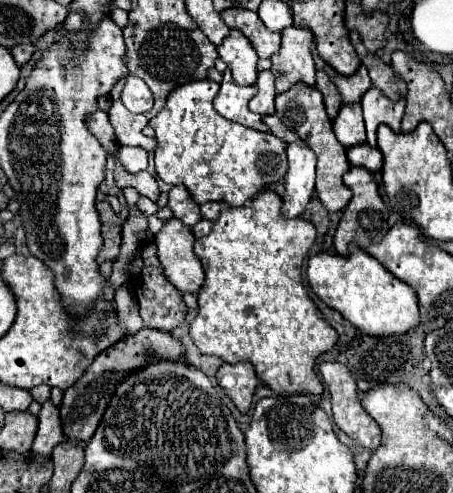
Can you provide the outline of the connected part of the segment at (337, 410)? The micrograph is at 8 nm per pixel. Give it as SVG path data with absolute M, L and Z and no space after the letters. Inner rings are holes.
M322 363L320 367L320 377L322 381L328 385L330 389L330 401L332 401L332 419L338 425L340 431L344 431L348 437L352 437L358 445L366 447L366 449L378 449L380 445L380 427L378 423L364 411L360 399L358 399L358 391L356 391L356 381L352 377L352 373L348 371L346 365L340 363Z

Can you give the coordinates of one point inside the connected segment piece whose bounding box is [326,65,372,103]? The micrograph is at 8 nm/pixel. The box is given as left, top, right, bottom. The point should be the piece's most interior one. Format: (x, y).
(352, 88)

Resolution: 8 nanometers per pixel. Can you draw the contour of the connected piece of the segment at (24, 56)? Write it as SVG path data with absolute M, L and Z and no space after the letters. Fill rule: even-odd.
M28 43L28 45L16 45L16 47L12 47L10 49L10 53L12 53L12 57L14 57L14 61L18 63L18 67L22 67L24 63L28 63L28 59L32 57L32 53L34 53L34 47Z

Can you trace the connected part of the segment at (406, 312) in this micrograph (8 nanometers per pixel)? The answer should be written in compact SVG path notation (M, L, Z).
M354 245L352 253L346 257L328 251L312 255L308 261L308 281L328 307L340 311L344 319L368 335L400 335L420 323L416 291L388 273L380 261L358 245Z

